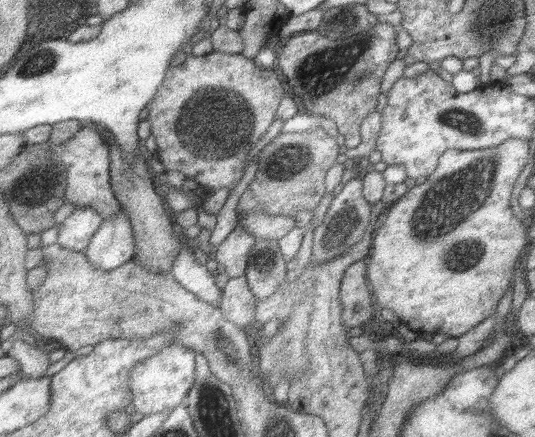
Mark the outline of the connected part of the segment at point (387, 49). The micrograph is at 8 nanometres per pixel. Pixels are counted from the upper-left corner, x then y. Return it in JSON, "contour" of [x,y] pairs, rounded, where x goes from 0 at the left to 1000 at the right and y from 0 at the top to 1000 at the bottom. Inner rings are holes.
{"contour":[[[714,41],[673,78],[621,96],[598,73],[568,73],[546,82],[516,128],[520,156],[535,178],[535,192],[542,197],[542,211],[550,211],[579,265],[609,265],[609,275],[621,275],[643,311],[647,334],[643,343],[658,343],[677,325],[673,311],[673,284],[703,256],[703,229],[710,220],[710,183],[725,156],[729,142],[736,142],[740,124],[748,119],[740,101],[740,82],[729,55],[721,55]]]}

